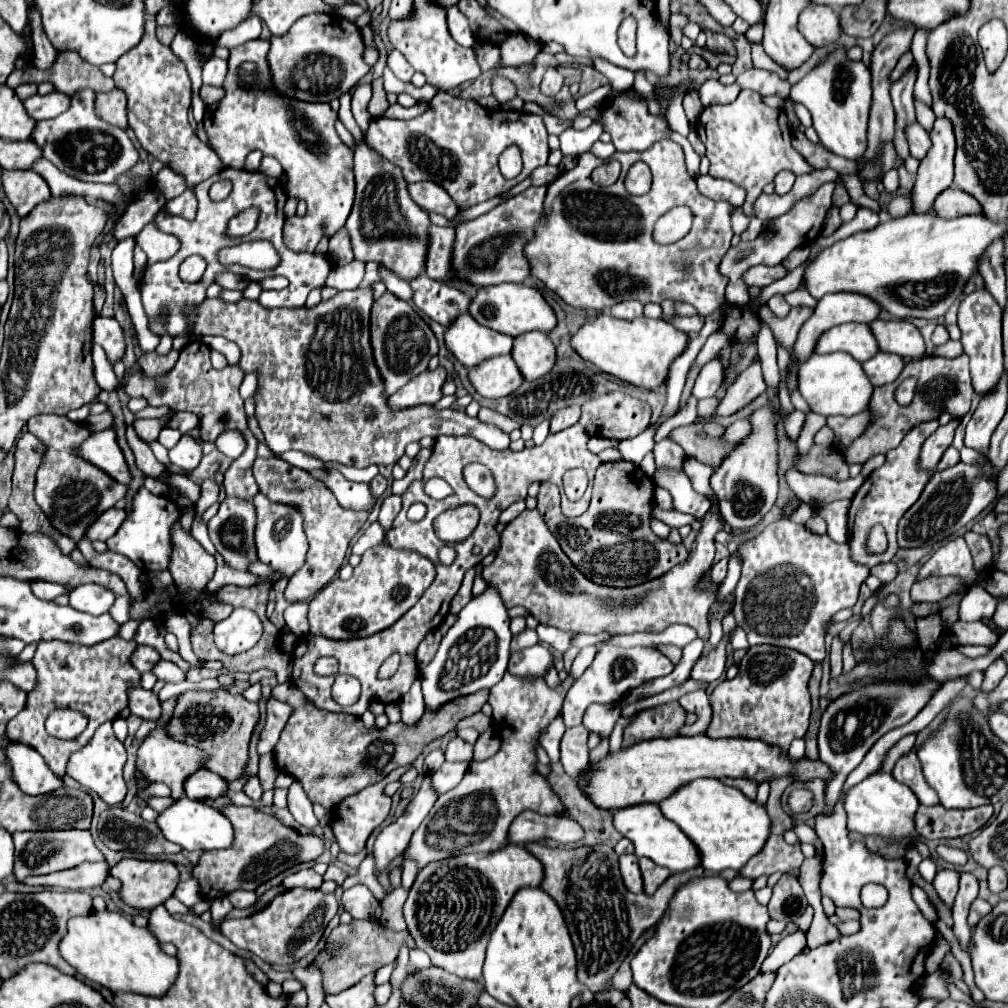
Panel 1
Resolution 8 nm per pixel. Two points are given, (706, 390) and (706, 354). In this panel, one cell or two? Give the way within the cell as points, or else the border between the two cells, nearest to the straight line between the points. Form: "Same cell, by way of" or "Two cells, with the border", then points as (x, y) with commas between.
Two cells, with the border (692, 396), (692, 388), (694, 388), (702, 368), (712, 358), (719, 355)

